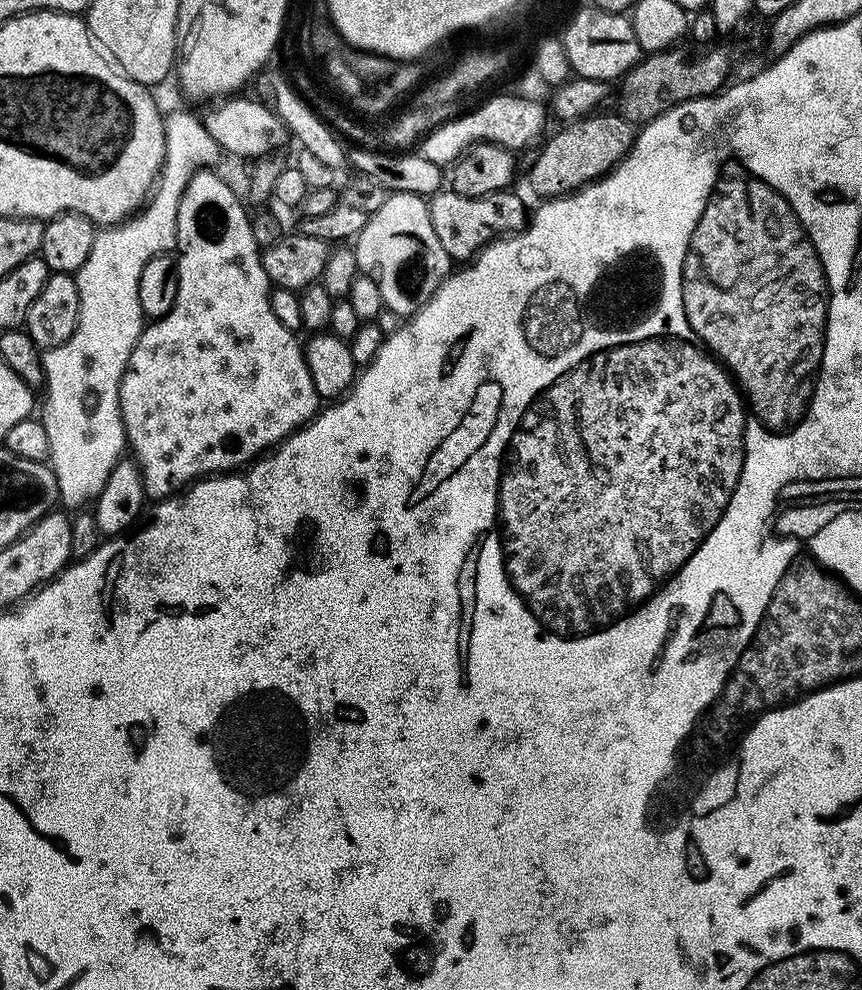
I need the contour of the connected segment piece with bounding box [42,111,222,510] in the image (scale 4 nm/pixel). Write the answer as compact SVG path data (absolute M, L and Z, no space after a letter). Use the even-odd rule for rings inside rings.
M169 111L164 117L164 129L166 130L166 154L164 155L164 167L160 169L159 177L154 185L154 191L149 195L144 207L131 218L119 224L114 224L105 227L103 230L97 231L96 237L94 238L94 250L90 250L90 258L86 262L86 266L82 266L79 272L75 273L76 285L80 291L80 317L78 318L78 326L74 330L74 334L70 339L66 342L62 342L62 346L47 349L42 356L42 363L44 365L43 392L45 391L44 413L42 413L42 419L46 426L46 435L50 437L50 454L48 455L47 463L50 465L53 474L56 475L56 481L60 487L60 504L68 510L73 510L72 508L80 510L85 506L91 505L96 497L99 496L102 486L106 486L106 478L110 478L110 470L114 470L114 466L125 455L126 441L124 439L124 423L122 422L122 414L120 413L120 383L124 377L126 366L130 362L130 354L134 350L138 338L142 335L146 327L146 317L142 310L142 306L138 302L138 278L142 278L142 266L146 266L146 262L150 262L152 256L168 254L175 249L178 202L182 202L182 194L186 190L190 178L196 172L215 165L222 156L222 151L218 142L216 142L214 138L210 138L210 134L206 130L203 119L201 119L199 115L195 116L192 112L171 113Z

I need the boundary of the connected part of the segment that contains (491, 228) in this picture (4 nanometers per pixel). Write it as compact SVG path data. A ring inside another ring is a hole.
M441 190L428 200L430 222L434 222L434 234L442 242L446 254L453 262L468 262L485 244L491 244L501 234L524 231L530 220L530 208L513 190L495 192L489 196L470 198L451 190Z

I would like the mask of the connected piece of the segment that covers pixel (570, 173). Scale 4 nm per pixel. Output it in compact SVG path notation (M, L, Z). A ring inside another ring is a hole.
M593 114L582 120L573 120L565 123L561 132L556 132L544 144L544 149L536 156L532 169L528 172L528 184L540 195L540 198L559 198L576 192L586 184L607 176L617 164L623 160L624 155L632 148L634 139L633 125L629 124L623 116L600 116L604 114Z

